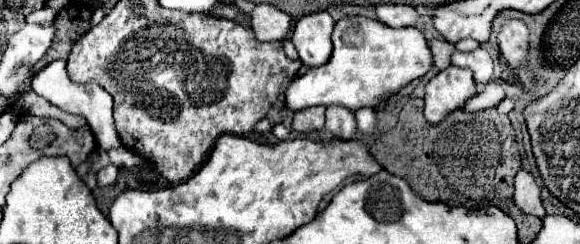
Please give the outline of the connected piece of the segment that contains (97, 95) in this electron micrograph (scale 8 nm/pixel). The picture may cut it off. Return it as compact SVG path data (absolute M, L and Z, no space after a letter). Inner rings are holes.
M57 59L57 61L51 61L47 67L43 67L35 77L33 77L33 91L41 97L45 97L49 103L57 105L59 109L67 111L67 113L73 113L73 115L83 115L91 127L91 131L95 133L97 137L97 143L103 147L103 149L111 149L111 147L121 147L121 139L115 131L115 125L113 125L113 117L111 117L111 107L113 107L113 97L103 91L103 87L99 87L97 83L73 83L69 81L67 77L67 71L65 71L65 61L63 59Z

